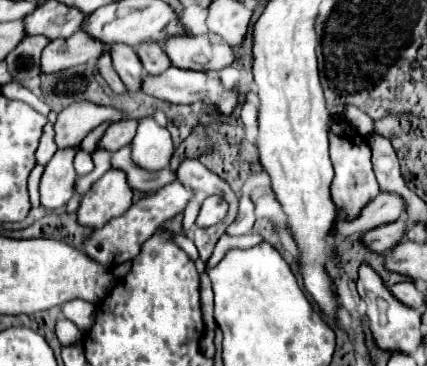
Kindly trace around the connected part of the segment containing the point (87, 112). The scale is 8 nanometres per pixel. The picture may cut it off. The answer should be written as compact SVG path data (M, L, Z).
M90 101L72 103L58 113L58 119L54 123L54 141L58 149L78 145L94 127L112 123L114 119L122 119L120 109L116 107L104 107Z

